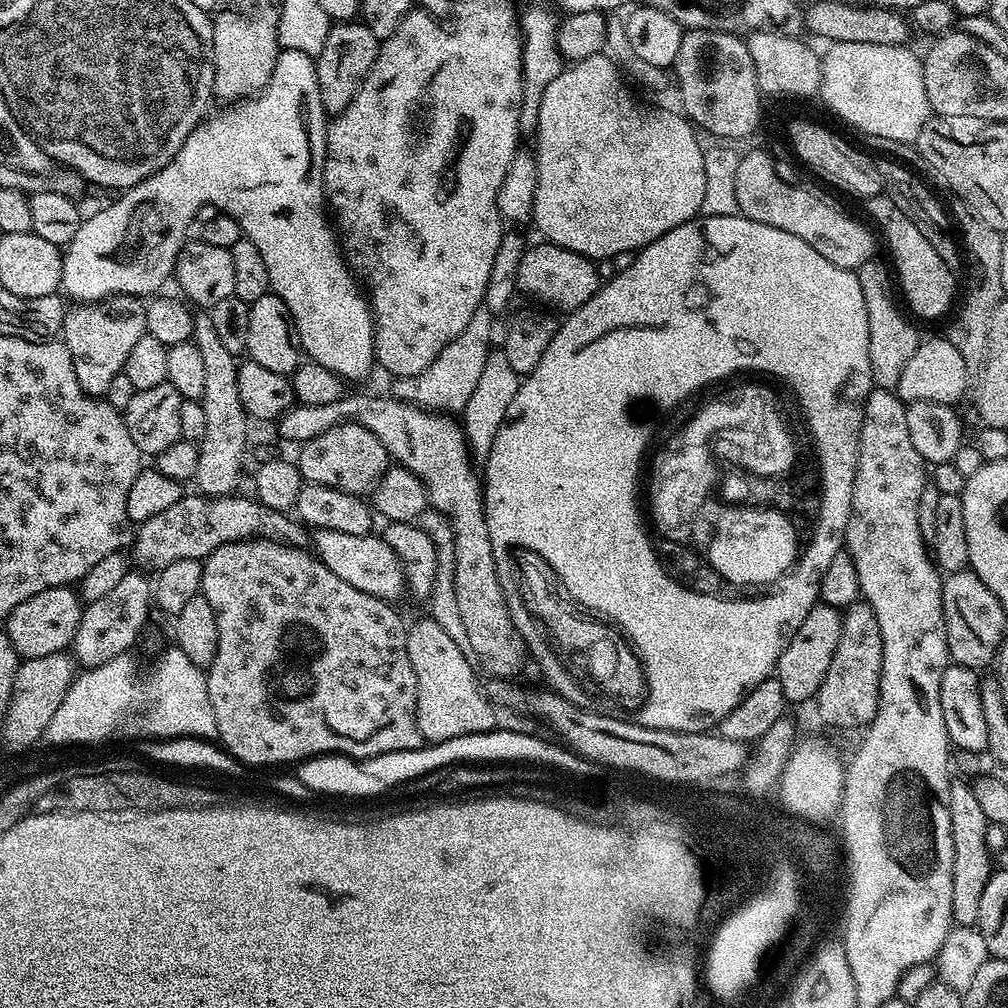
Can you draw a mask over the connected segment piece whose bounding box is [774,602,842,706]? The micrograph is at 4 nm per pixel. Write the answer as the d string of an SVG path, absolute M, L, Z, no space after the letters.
M818 602L806 614L802 626L794 630L794 638L782 650L782 658L778 658L774 678L782 682L782 694L786 694L788 704L804 704L815 701L816 692L822 686L822 678L826 678L826 669L834 659L834 650L838 650L838 637L842 635L842 612L828 604Z

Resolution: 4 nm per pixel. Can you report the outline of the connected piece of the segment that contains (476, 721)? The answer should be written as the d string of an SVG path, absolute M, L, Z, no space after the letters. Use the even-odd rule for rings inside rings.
M416 620L407 625L407 630L406 654L410 654L410 666L414 666L414 678L418 682L418 730L422 730L425 741L437 744L466 734L493 731L497 727L497 709L485 693L485 697L480 693L477 669L469 653L461 644L451 640L439 620Z

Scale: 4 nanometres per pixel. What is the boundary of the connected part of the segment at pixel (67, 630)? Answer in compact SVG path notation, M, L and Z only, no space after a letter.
M72 586L47 588L42 590L42 594L34 594L34 598L22 602L22 606L14 606L6 621L6 631L16 655L29 660L65 651L78 630L81 611L81 597Z

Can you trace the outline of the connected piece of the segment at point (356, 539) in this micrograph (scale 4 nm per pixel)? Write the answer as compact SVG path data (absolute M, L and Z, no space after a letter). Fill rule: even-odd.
M317 528L311 533L310 548L330 574L338 574L342 582L350 582L350 586L354 586L354 590L362 590L362 594L389 602L396 602L400 595L405 595L404 567L398 554L386 546L383 535L342 534L338 530Z

